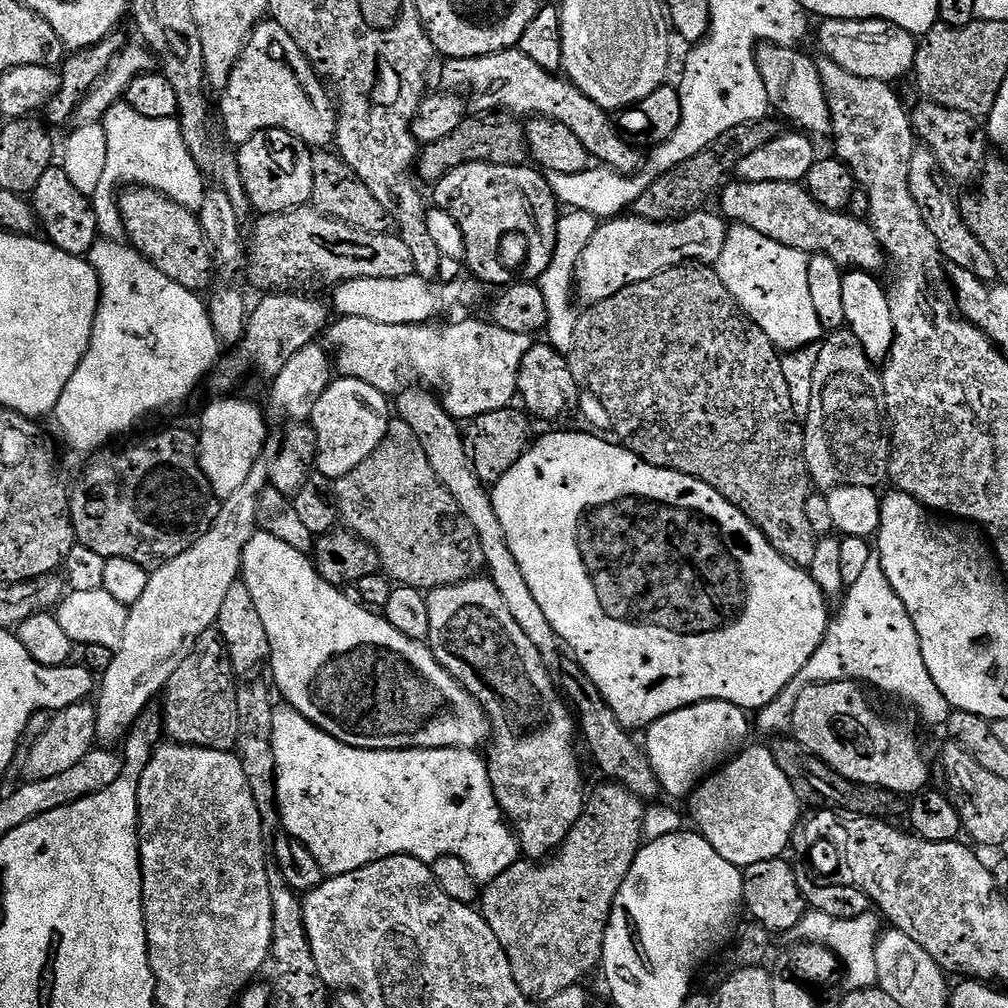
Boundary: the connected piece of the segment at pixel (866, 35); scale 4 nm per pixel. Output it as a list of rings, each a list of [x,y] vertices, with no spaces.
[[[824,20],[820,28],[820,48],[824,51],[823,55],[833,63],[846,70],[850,74],[856,74],[858,78],[870,78],[871,80],[887,80],[889,82],[897,82],[904,75],[911,73],[916,67],[916,46],[918,43],[917,37],[910,35],[906,30],[902,30],[902,26],[894,26],[885,20]]]

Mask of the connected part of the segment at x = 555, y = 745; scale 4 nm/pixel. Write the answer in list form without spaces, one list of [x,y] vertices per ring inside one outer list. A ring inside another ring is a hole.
[[[463,580],[450,586],[433,588],[427,593],[427,597],[430,634],[426,643],[432,651],[432,660],[439,667],[445,668],[475,698],[488,718],[490,747],[487,749],[489,752],[486,752],[486,763],[494,798],[504,812],[505,819],[512,825],[521,853],[534,861],[545,859],[560,847],[568,835],[569,827],[566,822],[569,825],[578,822],[586,807],[584,776],[580,773],[576,748],[572,745],[572,735],[575,737],[578,732],[573,713],[566,707],[554,683],[553,673],[552,676],[548,673],[551,672],[549,665],[534,660],[527,668],[526,664],[515,662],[514,654],[508,649],[505,639],[506,628],[500,624],[500,620],[509,620],[510,616],[504,616],[506,608],[500,608],[503,603],[502,594],[498,594],[498,586],[494,586],[492,580]]]

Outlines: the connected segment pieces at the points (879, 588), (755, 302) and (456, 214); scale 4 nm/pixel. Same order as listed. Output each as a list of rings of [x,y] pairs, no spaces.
[[[871,558],[866,562],[866,570],[862,570],[858,582],[847,585],[843,600],[840,617],[829,623],[823,642],[795,677],[793,687],[799,690],[814,684],[842,680],[873,684],[886,695],[897,696],[913,704],[926,723],[947,725],[954,710],[946,702],[942,690],[934,686],[930,670],[926,670],[918,630],[914,630],[914,622],[906,606],[902,606],[902,598],[894,594],[879,559]]]
[[[734,224],[729,227],[726,245],[714,267],[736,304],[764,331],[766,338],[770,338],[777,349],[793,350],[815,345],[826,332],[815,313],[807,285],[808,261],[804,252]]]
[[[467,164],[466,166],[458,166],[458,170],[446,174],[434,185],[434,192],[436,192],[435,207],[441,208],[443,212],[450,213],[454,222],[458,222],[458,226],[466,238],[464,260],[466,265],[468,264],[469,270],[472,271],[469,273],[485,285],[511,286],[517,283],[506,272],[508,264],[498,264],[498,240],[500,240],[502,230],[494,228],[494,224],[496,224],[494,220],[498,220],[494,216],[498,216],[502,212],[500,200],[504,202],[504,198],[510,196],[510,188],[514,188],[514,192],[520,194],[520,200],[524,200],[524,204],[532,204],[536,208],[548,208],[554,203],[551,186],[547,179],[532,166]]]

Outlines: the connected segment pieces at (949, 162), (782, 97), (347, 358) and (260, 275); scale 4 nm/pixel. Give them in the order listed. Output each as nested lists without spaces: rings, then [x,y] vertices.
[[[927,102],[910,112],[912,131],[919,143],[932,151],[940,164],[940,171],[949,181],[957,185],[979,181],[980,173],[990,159],[990,141],[983,131],[976,132],[977,117],[966,114],[962,110],[950,110],[946,106],[938,106]]]
[[[762,44],[756,49],[756,65],[766,82],[769,105],[788,120],[794,122],[797,129],[805,133],[827,135],[831,131],[829,104],[826,102],[825,88],[822,86],[821,74],[817,61],[800,53],[799,49],[778,47],[776,44]]]
[[[340,316],[331,321],[326,337],[336,347],[334,368],[341,377],[349,376],[366,382],[366,386],[374,386],[374,390],[389,398],[405,391],[414,381],[419,382],[425,389],[438,394],[440,403],[457,422],[471,422],[482,414],[507,408],[517,399],[518,370],[522,358],[526,358],[534,343],[532,336],[510,334],[510,330],[502,330],[497,324],[484,320],[464,320],[445,328],[432,328],[436,326],[431,323],[387,324],[370,318]]]
[[[311,206],[296,208],[293,212],[277,212],[274,216],[261,215],[255,221],[256,233],[250,242],[250,273],[252,280],[260,288],[271,289],[280,286],[283,280],[296,276],[299,272],[321,272],[331,282],[343,282],[345,280],[397,280],[398,277],[414,274],[414,258],[410,250],[402,242],[398,234],[384,233],[374,234],[363,232],[349,224],[339,222],[325,222],[326,217]]]

